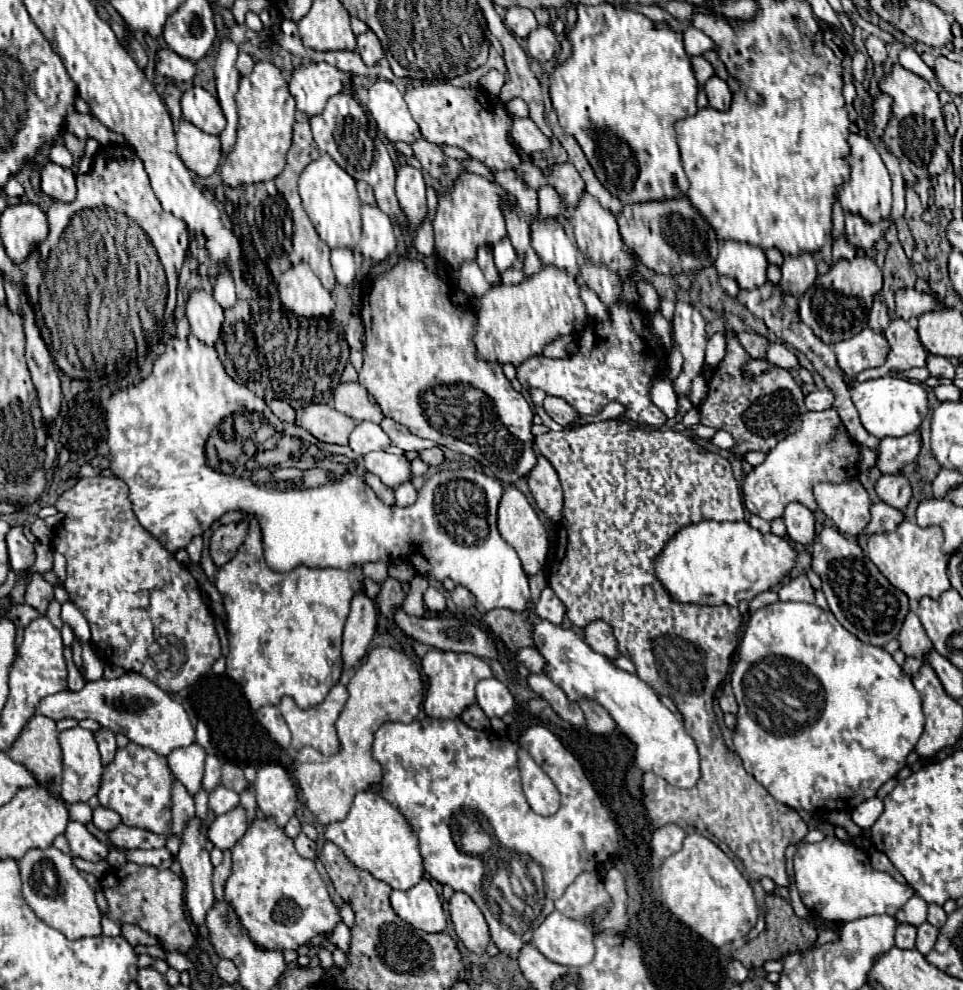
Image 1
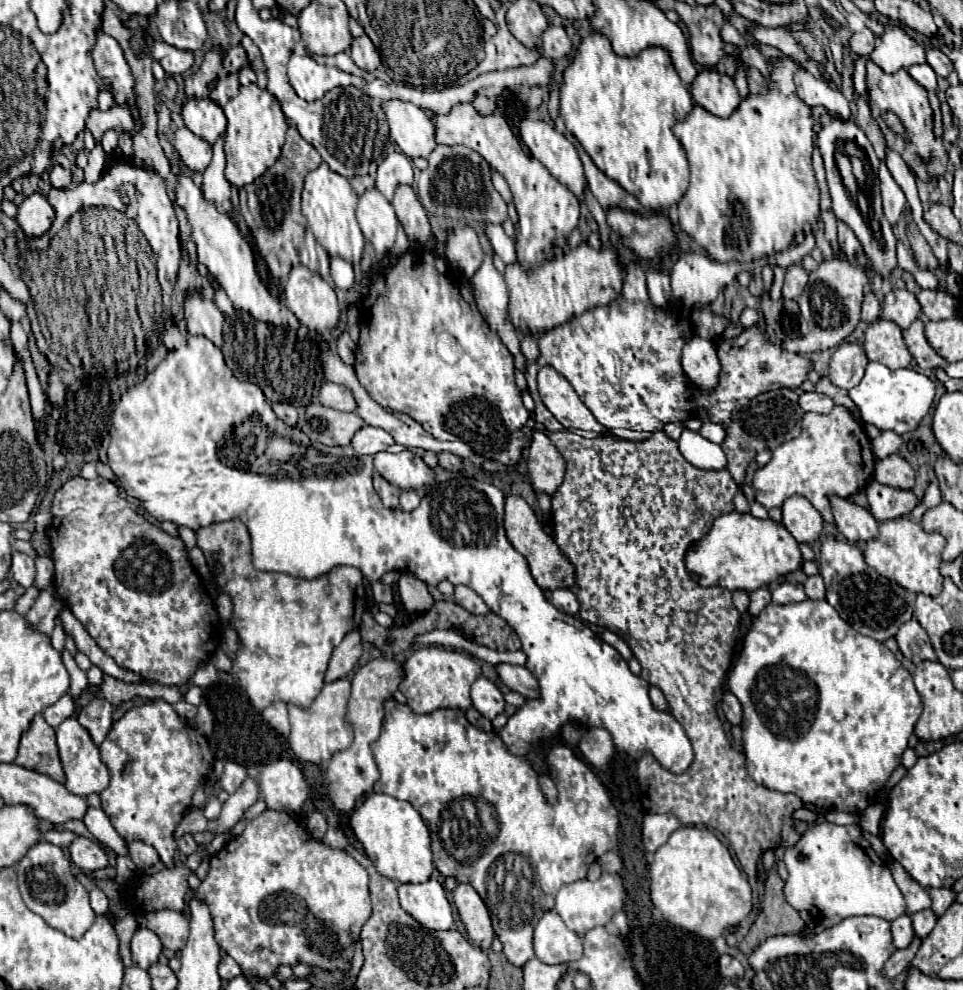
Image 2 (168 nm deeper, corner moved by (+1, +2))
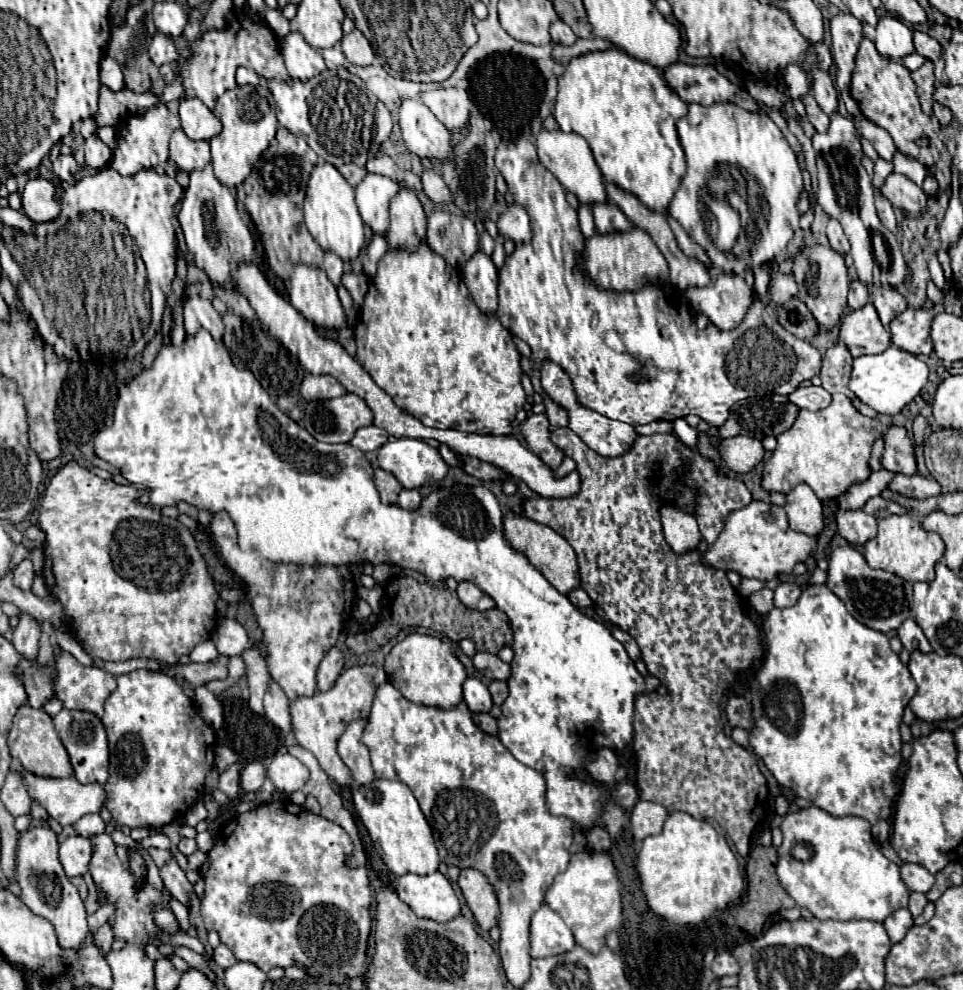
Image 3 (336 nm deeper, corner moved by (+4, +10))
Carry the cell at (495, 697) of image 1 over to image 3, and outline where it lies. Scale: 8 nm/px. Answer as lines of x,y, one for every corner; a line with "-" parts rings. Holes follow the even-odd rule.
469,677
463,683
463,697
465,697
467,707
475,713
479,713
479,711
487,713
493,707
493,699
491,699
487,685
477,677

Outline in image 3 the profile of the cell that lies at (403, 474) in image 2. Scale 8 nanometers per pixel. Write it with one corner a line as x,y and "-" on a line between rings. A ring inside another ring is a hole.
419,439
389,441
381,445
377,455
379,467
395,475
405,489
419,489
447,475
447,465
439,451

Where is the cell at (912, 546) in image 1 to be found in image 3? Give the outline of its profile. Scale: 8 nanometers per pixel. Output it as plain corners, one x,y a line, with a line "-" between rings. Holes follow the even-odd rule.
889,515
879,519
879,531
873,539
865,543
865,559
873,569
883,569
895,573
897,577
917,583
917,581
933,581
935,563
942,559
945,543
939,533
925,531
921,523
911,515

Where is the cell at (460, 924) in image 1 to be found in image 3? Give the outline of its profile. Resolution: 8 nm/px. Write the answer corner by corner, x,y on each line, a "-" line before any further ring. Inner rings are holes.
463,869
457,881
461,893
465,895
465,901
477,921
477,925
483,931
489,931
491,927
497,925
497,897
489,881
485,879
483,873
477,869

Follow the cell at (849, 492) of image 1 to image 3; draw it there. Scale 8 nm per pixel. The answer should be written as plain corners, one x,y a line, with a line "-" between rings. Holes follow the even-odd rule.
863,509
839,511
837,515
837,531
849,543
865,545
871,537
877,535
877,519

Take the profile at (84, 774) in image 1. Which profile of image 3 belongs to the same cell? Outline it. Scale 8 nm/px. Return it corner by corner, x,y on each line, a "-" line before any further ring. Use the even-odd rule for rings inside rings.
61,709
53,717
55,729
69,753
73,775
81,783
105,783
109,773
109,747
107,747
107,735
103,729
103,723
99,717
87,713
87,711
71,711
71,709

